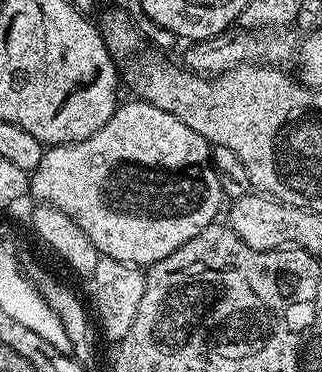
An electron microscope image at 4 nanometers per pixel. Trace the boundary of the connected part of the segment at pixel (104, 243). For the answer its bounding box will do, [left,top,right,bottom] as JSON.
[30,99,222,267]

